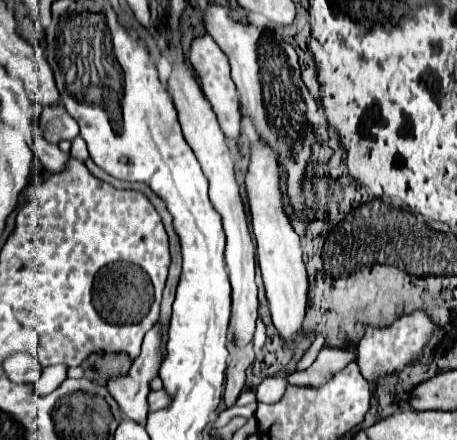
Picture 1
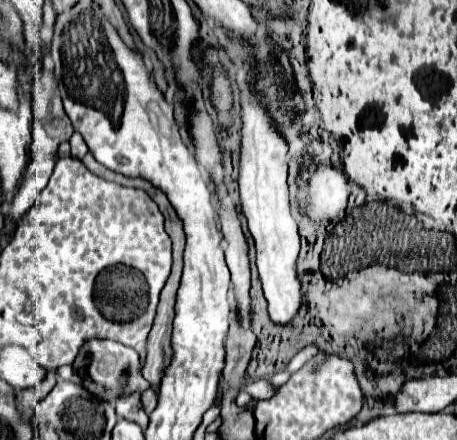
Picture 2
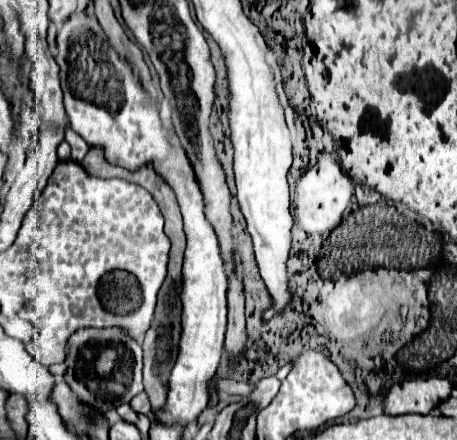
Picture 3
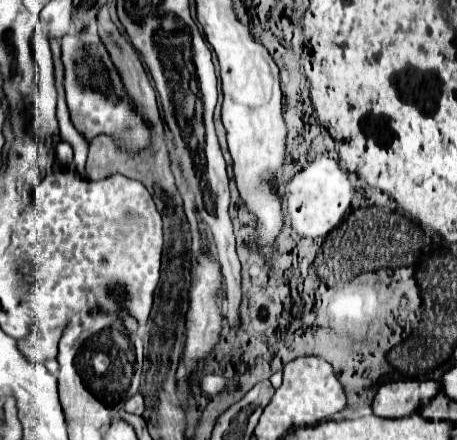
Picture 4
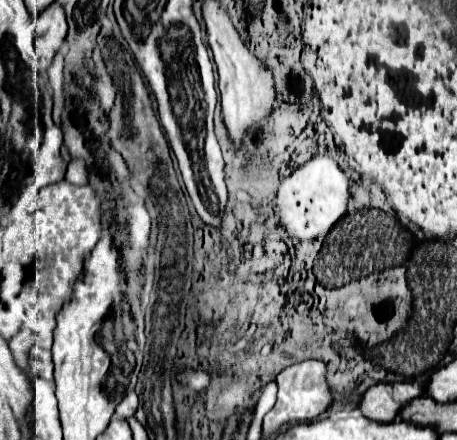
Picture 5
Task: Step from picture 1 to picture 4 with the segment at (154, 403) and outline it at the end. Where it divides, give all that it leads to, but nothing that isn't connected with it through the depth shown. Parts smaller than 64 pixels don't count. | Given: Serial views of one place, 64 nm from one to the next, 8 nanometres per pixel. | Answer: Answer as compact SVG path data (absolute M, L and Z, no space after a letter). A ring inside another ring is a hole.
M134 394L132 398L128 398L122 410L124 412L130 412L130 414L142 414L144 412L144 400L142 400L142 396L140 394Z

